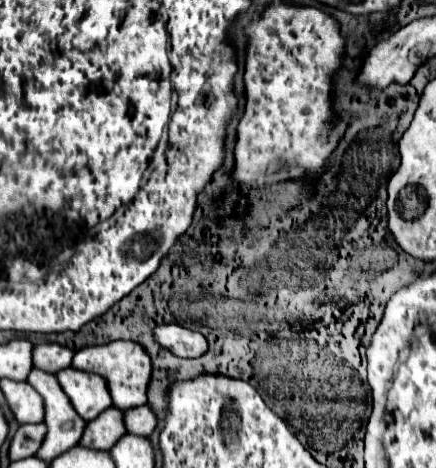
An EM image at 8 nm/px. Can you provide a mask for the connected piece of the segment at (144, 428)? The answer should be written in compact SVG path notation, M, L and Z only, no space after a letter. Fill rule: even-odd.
M137 406L137 408L125 410L123 422L125 422L127 432L135 434L135 436L149 436L153 432L153 428L157 426L157 418L147 406Z

